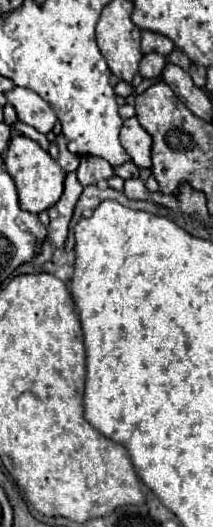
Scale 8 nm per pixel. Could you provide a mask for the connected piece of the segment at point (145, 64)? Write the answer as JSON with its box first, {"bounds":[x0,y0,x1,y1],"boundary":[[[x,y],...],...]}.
{"bounds":[140,52,166,78],"boundary":[[[150,52],[150,54],[144,54],[144,58],[140,60],[140,74],[142,78],[158,78],[164,66],[166,66],[166,58],[162,54]]]}

